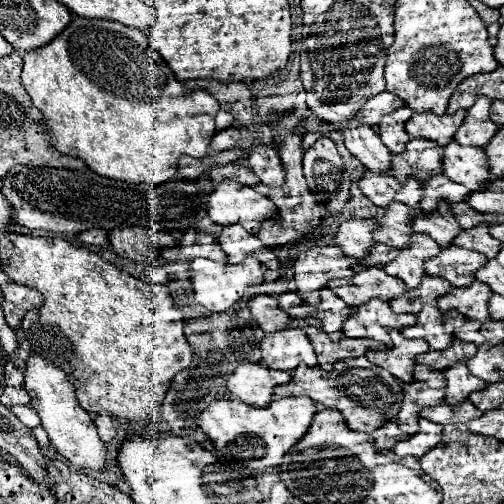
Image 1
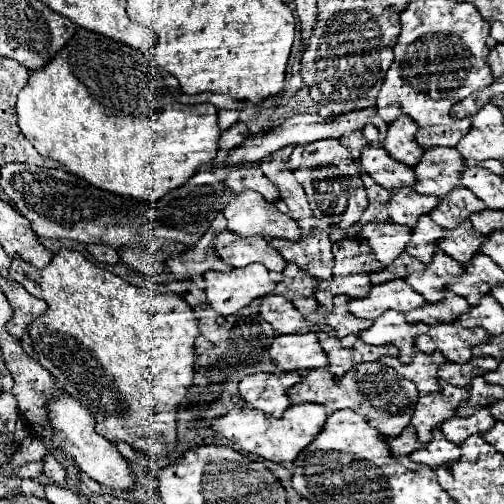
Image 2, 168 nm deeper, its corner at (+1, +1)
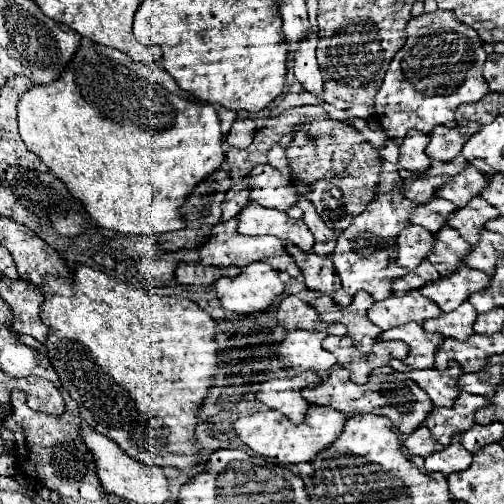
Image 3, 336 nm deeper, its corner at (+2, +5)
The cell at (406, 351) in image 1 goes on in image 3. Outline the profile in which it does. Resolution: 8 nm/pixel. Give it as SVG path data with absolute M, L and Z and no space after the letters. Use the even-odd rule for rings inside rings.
M448 363L446 369L422 369L422 371L408 371L408 377L412 381L416 381L432 399L434 405L444 405L450 407L454 401L454 395L458 395L458 387L456 381L462 375L462 367L458 367L458 363Z

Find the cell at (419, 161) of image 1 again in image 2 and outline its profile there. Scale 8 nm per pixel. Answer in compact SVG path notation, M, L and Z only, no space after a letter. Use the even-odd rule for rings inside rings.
M433 147L423 153L423 159L413 169L417 175L415 191L421 195L435 195L443 199L449 191L461 185L461 173L465 161L457 149L451 147Z

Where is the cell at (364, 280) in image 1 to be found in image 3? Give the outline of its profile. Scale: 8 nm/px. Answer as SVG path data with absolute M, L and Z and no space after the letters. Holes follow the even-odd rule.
M412 289L402 297L390 295L384 301L376 301L368 309L368 319L372 323L376 323L382 331L386 331L390 327L404 325L408 321L422 323L430 317L438 317L440 313L442 311L438 309L438 305L434 301L422 297L418 289Z

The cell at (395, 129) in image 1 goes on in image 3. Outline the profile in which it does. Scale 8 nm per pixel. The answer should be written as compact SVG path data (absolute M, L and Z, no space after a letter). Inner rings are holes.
M410 131L400 145L398 165L412 171L412 173L422 173L424 169L428 169L432 163L428 159L428 155L424 153L428 141L430 141L428 135L422 135L420 131Z

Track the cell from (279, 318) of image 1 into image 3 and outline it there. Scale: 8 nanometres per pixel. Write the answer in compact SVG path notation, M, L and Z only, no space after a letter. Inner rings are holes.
M288 295L280 301L276 309L276 321L284 329L306 329L306 331L324 331L324 333L338 333L344 335L344 327L338 325L336 329L330 329L332 325L318 319L318 313L304 301L300 301L296 295Z

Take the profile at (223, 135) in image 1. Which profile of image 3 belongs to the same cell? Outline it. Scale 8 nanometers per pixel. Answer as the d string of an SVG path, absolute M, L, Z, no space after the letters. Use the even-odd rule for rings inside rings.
M236 119L230 133L226 135L226 143L232 145L232 147L238 147L238 149L246 149L252 139L254 139L254 133L256 133L256 125L252 119Z

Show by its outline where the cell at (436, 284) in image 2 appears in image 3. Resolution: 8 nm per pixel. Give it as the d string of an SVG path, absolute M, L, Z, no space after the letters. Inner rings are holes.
M466 265L458 267L458 271L450 273L448 277L440 277L436 281L430 281L420 287L422 295L432 299L442 311L454 311L462 301L468 299L468 295L482 291L488 287L490 277L482 271L474 271Z

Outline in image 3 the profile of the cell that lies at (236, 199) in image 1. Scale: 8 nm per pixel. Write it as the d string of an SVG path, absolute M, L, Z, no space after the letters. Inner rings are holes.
M250 201L236 215L238 233L242 235L274 235L278 239L290 241L302 251L310 251L314 245L314 237L304 221L292 219L282 211L274 211Z

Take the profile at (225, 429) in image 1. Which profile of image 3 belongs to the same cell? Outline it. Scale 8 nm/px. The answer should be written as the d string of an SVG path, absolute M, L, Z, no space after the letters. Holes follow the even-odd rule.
M310 405L306 419L300 425L290 423L282 413L278 411L258 411L248 417L240 417L232 421L232 427L242 443L246 443L254 453L268 457L272 463L288 465L288 463L300 463L310 461L318 451L328 447L342 431L346 421L346 415L324 405Z

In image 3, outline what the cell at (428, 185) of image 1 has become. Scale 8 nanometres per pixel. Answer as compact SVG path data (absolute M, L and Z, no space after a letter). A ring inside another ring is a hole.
M476 195L466 207L460 207L454 213L450 213L446 225L456 229L472 245L478 241L478 233L484 227L484 223L494 217L498 217L498 211L490 207L490 203L486 203L480 195Z

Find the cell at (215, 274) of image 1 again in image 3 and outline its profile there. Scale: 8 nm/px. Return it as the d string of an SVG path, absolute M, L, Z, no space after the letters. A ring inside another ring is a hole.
M250 263L238 277L220 277L214 283L218 301L232 313L264 311L274 297L284 293L284 283L266 263Z

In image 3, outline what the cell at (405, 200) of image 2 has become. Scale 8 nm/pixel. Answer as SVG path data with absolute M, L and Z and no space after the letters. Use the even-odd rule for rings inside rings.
M434 197L428 203L416 205L416 209L410 213L410 223L422 225L428 231L436 233L446 223L446 215L450 215L452 211L456 211L454 203L450 203L442 197Z

